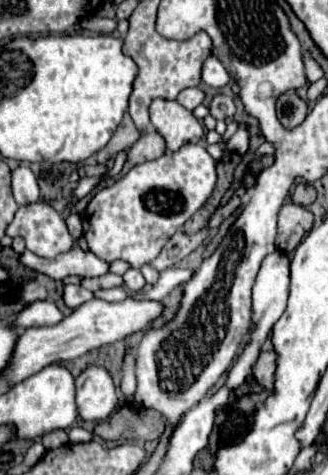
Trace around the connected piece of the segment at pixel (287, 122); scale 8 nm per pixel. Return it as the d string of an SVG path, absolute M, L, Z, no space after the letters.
M287 91L277 99L277 117L285 127L297 127L307 117L307 103L295 91Z

